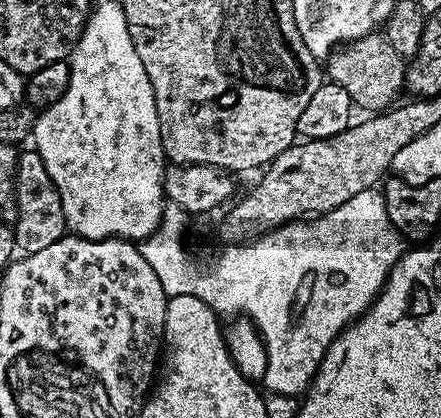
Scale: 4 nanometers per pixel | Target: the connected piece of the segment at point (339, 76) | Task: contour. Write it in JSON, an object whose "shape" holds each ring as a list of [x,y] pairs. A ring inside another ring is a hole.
{"shape":[[[374,33],[365,35],[361,39],[354,39],[352,43],[346,43],[334,50],[327,60],[327,75],[334,83],[338,83],[343,89],[347,89],[347,97],[351,97],[354,108],[365,110],[365,113],[380,113],[398,102],[397,94],[405,87],[406,60],[401,58],[395,49],[386,41],[384,34]]]}

